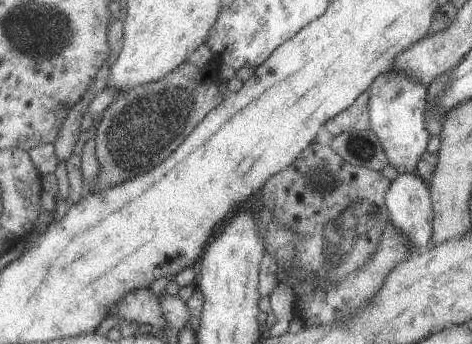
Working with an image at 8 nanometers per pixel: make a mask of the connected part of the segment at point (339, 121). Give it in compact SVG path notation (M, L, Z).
M367 91L360 92L344 111L328 118L324 126L333 137L342 132L369 129Z

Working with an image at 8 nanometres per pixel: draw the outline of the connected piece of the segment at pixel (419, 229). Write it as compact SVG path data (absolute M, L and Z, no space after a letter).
M415 172L399 173L390 182L384 194L384 203L387 207L389 223L393 223L402 233L406 234L410 247L414 252L426 248L426 242L432 235L432 204L427 182Z

